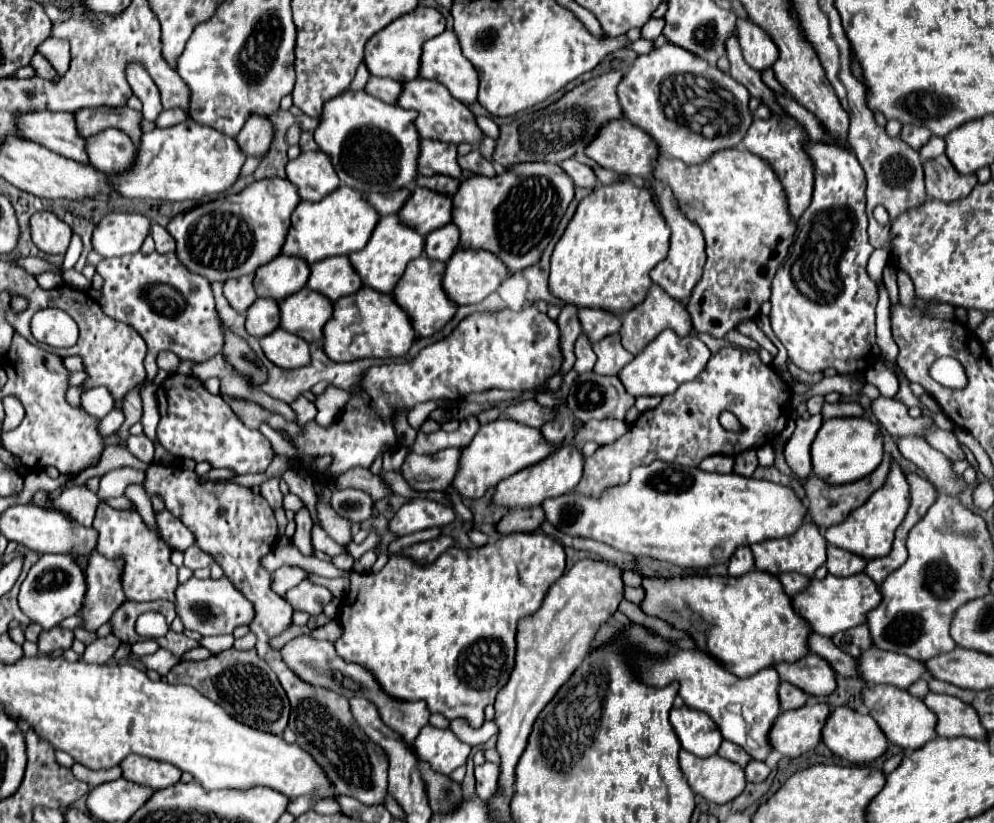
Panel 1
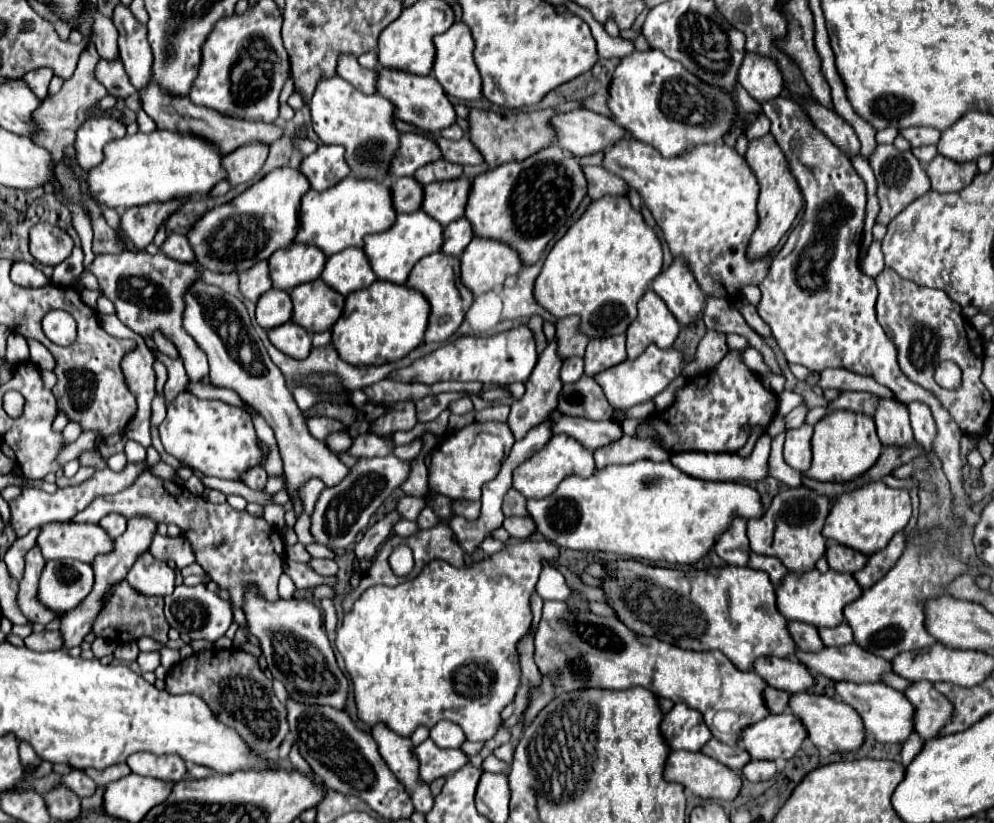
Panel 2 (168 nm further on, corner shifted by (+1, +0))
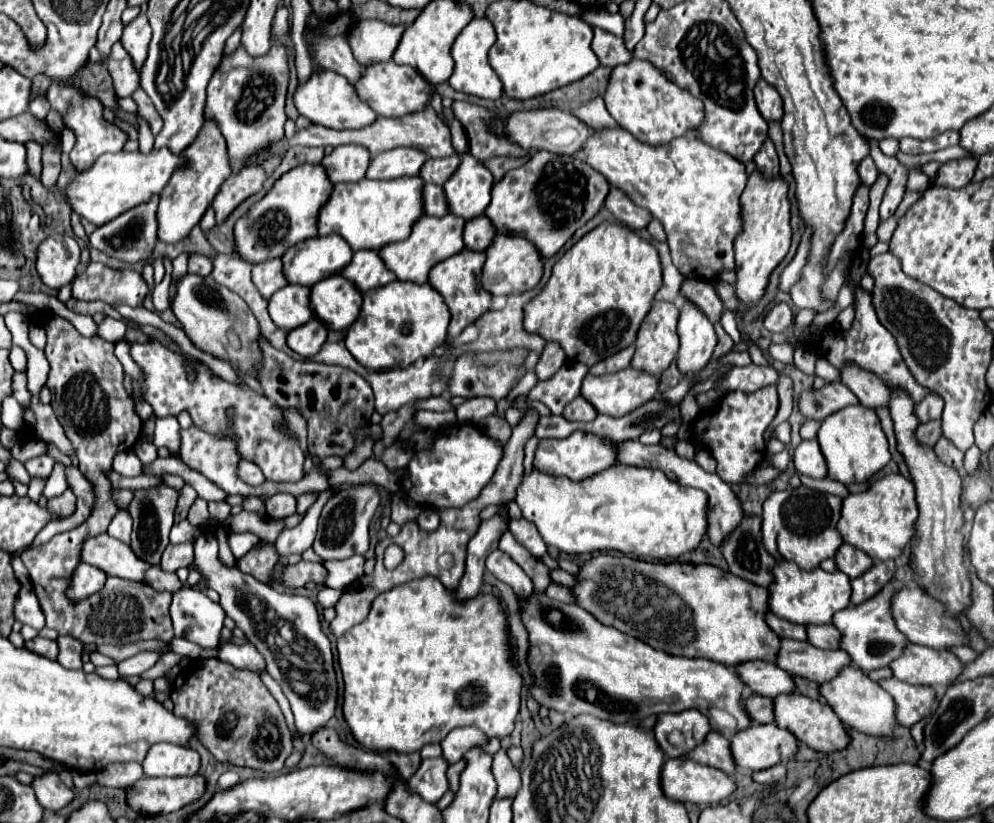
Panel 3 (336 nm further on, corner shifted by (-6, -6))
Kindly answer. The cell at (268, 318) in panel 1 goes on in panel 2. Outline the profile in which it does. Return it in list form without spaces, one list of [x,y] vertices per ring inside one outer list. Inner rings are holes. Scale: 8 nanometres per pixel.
[[[270,289],[256,303],[256,323],[262,329],[284,325],[292,317],[292,301],[286,291]]]

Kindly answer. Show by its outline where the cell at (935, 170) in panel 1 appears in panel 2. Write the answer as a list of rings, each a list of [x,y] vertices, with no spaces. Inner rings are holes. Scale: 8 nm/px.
[[[936,155],[928,167],[926,173],[932,181],[932,189],[938,193],[954,193],[962,191],[966,185],[972,183],[974,175],[978,173],[976,161],[972,163],[956,163],[944,155]]]

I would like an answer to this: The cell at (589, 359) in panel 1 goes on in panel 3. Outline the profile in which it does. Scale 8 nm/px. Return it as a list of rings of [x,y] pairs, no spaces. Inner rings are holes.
[[[569,361],[551,379],[539,381],[527,397],[531,401],[537,399],[537,401],[545,403],[553,415],[561,415],[563,407],[579,395],[581,383],[583,383],[583,377],[587,371],[589,369],[583,363]]]

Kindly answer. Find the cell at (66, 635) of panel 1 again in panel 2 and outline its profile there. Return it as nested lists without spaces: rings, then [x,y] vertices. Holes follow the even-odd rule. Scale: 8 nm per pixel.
[[[44,631],[44,633],[32,633],[24,639],[26,647],[34,651],[50,651],[50,649],[62,649],[62,633],[60,631]]]

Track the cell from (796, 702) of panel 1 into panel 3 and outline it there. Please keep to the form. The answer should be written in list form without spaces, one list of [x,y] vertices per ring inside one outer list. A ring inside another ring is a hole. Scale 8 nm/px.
[[[761,695],[745,697],[745,711],[753,717],[753,723],[773,723],[773,699]]]

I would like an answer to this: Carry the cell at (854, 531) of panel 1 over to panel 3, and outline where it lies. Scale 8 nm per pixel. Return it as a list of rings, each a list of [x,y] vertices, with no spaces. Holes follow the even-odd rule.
[[[891,473],[875,481],[867,491],[851,493],[843,499],[843,511],[837,529],[847,543],[865,551],[873,559],[885,561],[895,559],[903,553],[903,547],[913,537],[915,519],[917,519],[917,503],[913,483],[901,473]]]

